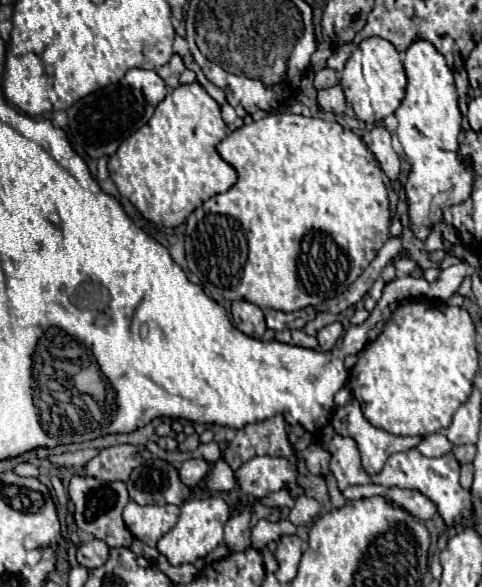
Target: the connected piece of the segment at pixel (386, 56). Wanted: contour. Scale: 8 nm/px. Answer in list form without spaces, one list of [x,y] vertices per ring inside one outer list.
[[[377,36],[363,40],[353,50],[341,78],[341,88],[347,96],[347,102],[353,106],[355,116],[367,124],[377,124],[385,116],[393,114],[405,96],[405,86],[407,78],[401,64],[401,54],[389,40]]]

